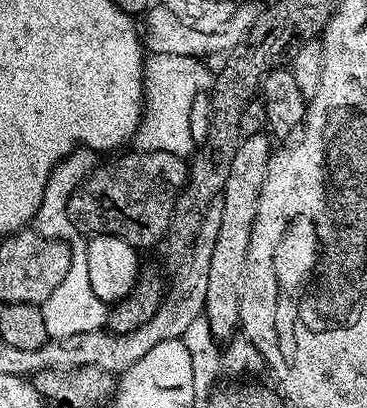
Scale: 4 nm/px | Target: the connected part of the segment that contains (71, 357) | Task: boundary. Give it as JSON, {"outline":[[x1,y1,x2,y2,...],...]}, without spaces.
{"outline":[[218,198,206,210,205,219,198,229,196,241,187,256,188,264,180,271,176,280,164,292,164,300,158,305,158,313,150,317,138,329,117,335,107,329,82,333,64,339,64,347,56,351,64,363,73,367,97,367,103,371,119,373,125,371,134,361,138,361,154,349,154,345,168,343,171,339,181,340,195,318,203,316,206,305,206,284,210,278,210,257,214,257,214,241,218,241,218,229,222,229,223,198]]}

